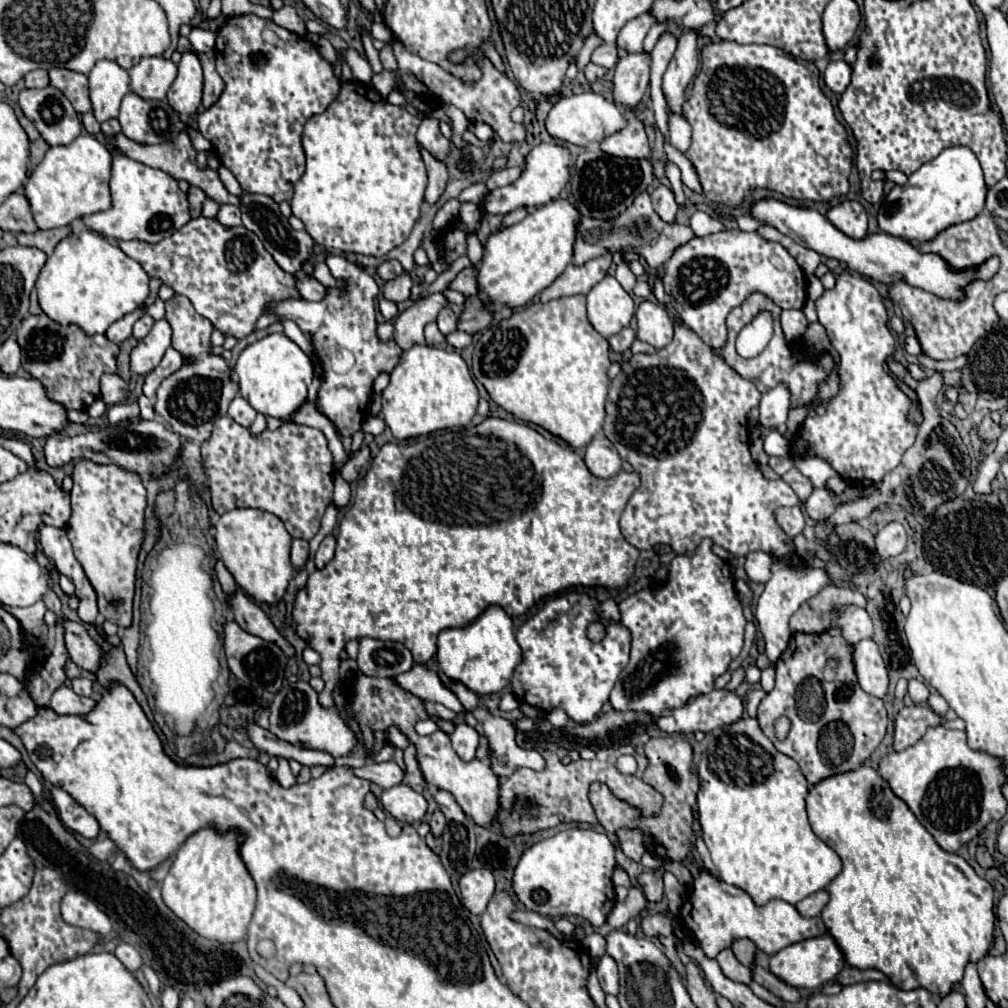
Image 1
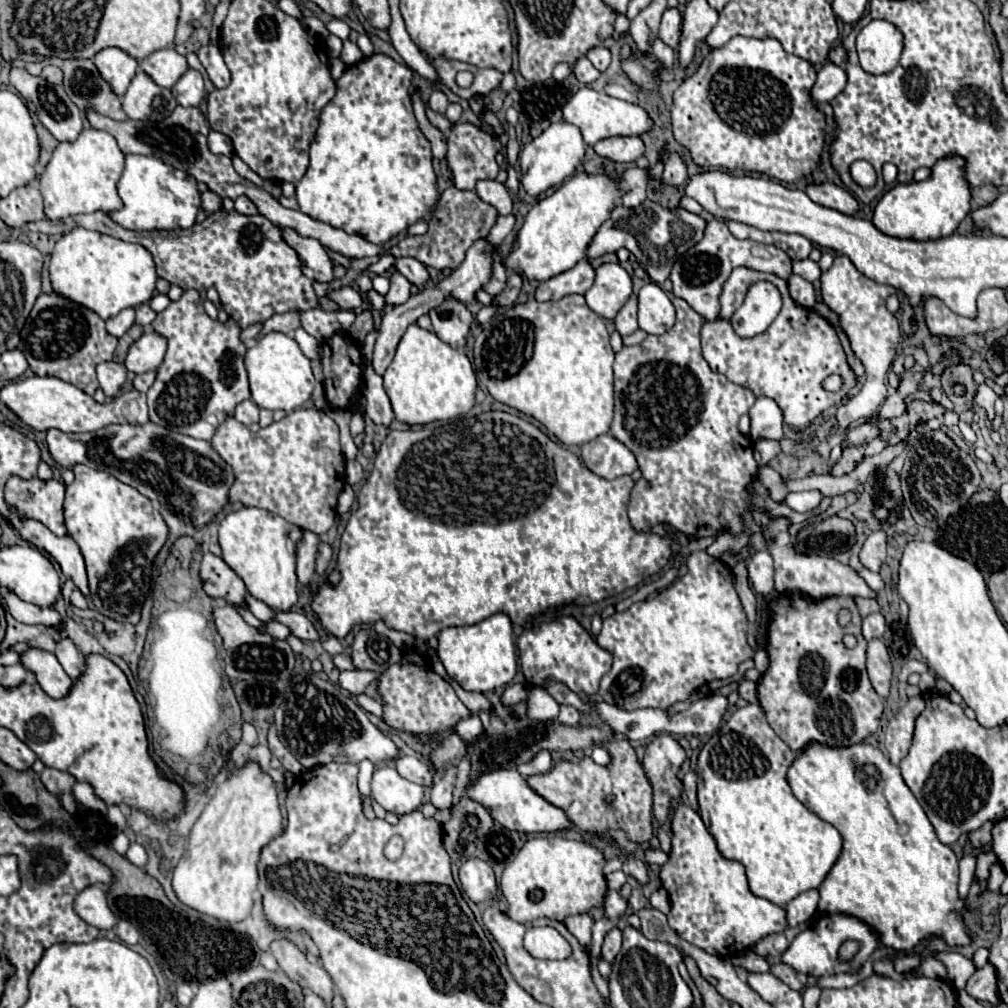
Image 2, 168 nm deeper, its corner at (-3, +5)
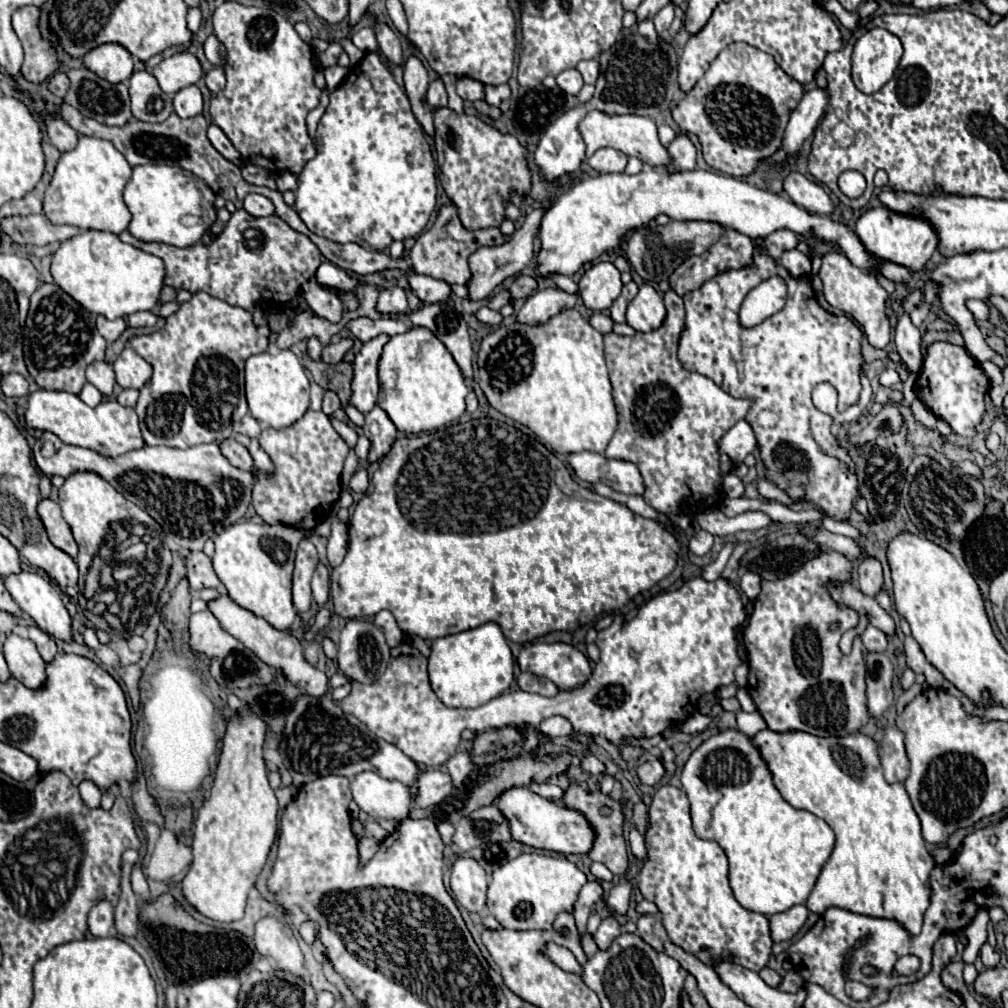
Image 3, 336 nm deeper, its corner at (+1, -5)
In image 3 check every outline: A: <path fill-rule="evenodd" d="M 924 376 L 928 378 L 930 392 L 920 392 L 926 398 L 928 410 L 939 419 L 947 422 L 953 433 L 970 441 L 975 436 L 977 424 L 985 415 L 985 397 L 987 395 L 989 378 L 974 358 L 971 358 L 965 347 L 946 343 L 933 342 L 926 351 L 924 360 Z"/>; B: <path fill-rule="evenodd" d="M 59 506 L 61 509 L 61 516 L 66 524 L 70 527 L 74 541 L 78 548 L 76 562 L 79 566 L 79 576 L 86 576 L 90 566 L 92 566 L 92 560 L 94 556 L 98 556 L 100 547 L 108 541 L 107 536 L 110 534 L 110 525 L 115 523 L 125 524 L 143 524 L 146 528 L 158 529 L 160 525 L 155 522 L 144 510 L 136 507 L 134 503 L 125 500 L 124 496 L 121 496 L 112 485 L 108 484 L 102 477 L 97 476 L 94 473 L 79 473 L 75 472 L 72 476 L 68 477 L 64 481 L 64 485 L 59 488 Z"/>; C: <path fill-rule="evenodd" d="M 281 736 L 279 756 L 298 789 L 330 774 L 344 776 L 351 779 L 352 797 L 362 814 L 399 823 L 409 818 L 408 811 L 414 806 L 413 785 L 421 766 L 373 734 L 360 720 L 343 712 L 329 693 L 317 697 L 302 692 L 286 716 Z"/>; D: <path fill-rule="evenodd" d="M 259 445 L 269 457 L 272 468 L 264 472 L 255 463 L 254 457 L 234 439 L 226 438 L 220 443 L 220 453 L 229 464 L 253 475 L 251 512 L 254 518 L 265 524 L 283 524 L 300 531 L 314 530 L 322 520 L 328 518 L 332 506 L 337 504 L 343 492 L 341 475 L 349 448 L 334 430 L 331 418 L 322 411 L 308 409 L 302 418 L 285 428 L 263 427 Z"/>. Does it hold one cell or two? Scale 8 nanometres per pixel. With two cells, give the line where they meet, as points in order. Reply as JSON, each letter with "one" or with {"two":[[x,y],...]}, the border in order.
{"A":"one","B":"one","C":{"two":[[351,779],[360,771],[370,770],[384,778],[398,779],[408,789],[413,798]]},"D":"one"}

